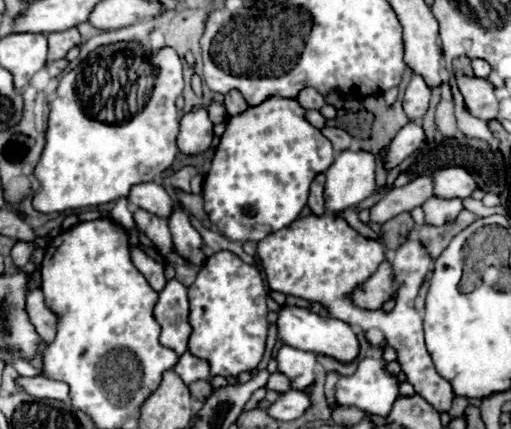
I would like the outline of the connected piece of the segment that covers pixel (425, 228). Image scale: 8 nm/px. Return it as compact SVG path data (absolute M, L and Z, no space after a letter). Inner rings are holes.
M462 211L452 223L446 223L442 227L434 227L434 225L420 225L418 231L418 239L424 245L424 249L428 251L428 255L432 259L436 259L446 247L448 247L448 239L452 239L456 233L460 233L462 229L466 229L476 217L470 211Z

